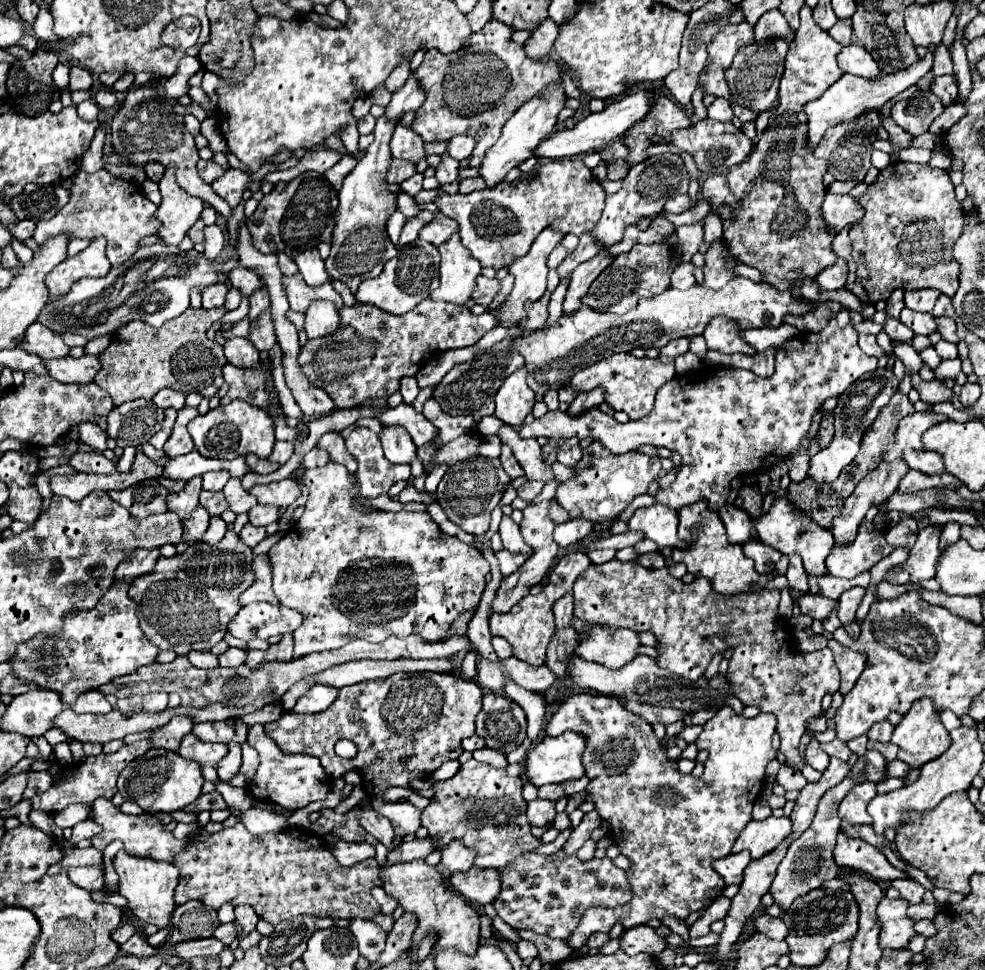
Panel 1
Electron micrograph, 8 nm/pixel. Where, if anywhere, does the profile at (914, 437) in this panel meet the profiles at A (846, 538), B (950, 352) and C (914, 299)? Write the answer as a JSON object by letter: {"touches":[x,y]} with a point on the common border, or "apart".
{"A":{"touches":[891,461]},"B":"apart","C":"apart"}

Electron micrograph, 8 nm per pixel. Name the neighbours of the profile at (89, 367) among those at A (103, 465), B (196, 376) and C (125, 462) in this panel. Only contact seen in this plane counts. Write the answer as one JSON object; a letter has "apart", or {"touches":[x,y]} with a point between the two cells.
{"A":"apart","B":{"touches":[99,369]},"C":"apart"}

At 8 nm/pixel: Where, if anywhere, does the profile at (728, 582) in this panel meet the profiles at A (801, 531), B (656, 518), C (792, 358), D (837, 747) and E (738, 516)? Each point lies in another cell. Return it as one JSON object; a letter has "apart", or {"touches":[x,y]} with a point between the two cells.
{"A":"apart","B":{"touches":[676,533]},"C":{"touches":[698,500]},"D":"apart","E":{"touches":[726,531]}}

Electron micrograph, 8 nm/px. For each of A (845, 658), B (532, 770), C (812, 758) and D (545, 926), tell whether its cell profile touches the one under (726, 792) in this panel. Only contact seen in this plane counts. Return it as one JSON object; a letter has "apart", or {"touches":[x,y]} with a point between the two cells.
{"A":"apart","B":{"touches":[586,743]},"C":"apart","D":{"touches":[605,907]}}

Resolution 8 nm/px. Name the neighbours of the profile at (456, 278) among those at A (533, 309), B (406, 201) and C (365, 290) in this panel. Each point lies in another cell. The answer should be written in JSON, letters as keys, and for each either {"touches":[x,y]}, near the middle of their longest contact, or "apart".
{"A":"apart","B":"apart","C":{"touches":[439,263]}}

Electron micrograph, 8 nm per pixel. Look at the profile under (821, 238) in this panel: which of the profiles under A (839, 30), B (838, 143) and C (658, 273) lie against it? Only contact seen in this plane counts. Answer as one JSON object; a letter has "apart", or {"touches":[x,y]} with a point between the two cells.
{"A":{"touches":[834,39]},"B":{"touches":[821,158]},"C":"apart"}

